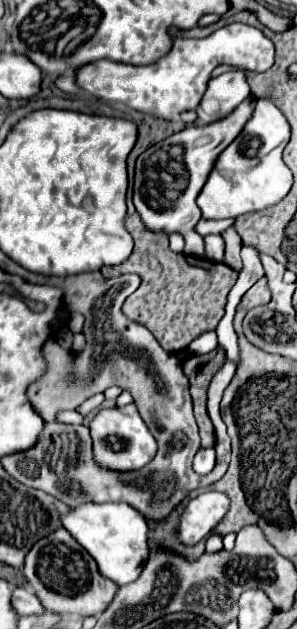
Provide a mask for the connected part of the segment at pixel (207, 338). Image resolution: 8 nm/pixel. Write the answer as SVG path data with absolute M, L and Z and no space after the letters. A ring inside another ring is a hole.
M204 332L194 342L190 342L190 346L188 346L188 350L192 354L208 354L210 350L216 350L216 348L218 348L216 332Z

